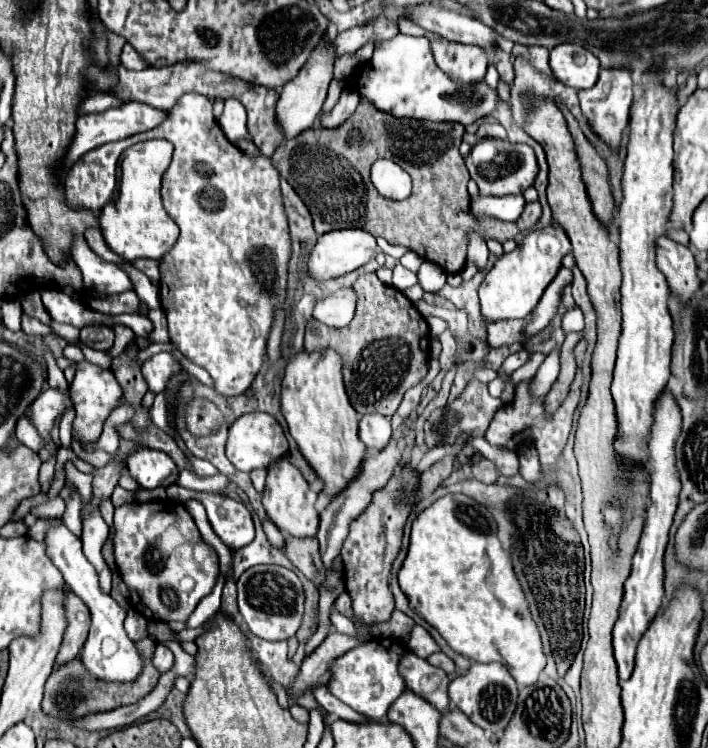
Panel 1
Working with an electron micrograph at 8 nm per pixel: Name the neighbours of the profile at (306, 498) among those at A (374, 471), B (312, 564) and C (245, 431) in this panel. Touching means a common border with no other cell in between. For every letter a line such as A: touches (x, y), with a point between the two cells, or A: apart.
A: touches (318, 525)
B: touches (299, 537)
C: touches (275, 459)

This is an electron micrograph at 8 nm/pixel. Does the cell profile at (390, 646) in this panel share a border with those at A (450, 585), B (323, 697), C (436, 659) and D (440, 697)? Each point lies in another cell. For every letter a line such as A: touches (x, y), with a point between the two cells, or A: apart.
A: apart
B: touches (345, 703)
C: apart
D: touches (399, 672)

